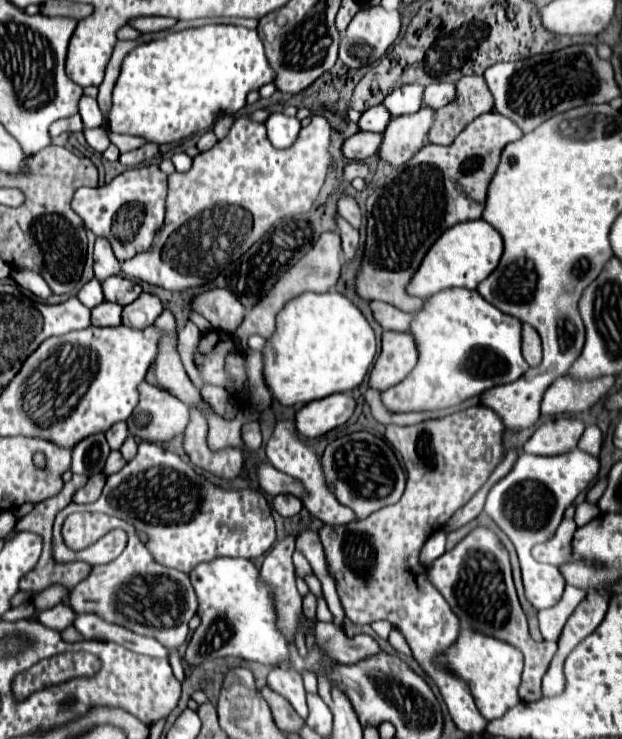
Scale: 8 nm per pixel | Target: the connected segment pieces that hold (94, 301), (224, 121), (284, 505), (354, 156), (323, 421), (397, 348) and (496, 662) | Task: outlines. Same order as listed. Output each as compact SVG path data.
M96 279L88 281L88 283L80 289L78 299L80 299L86 307L90 307L90 309L92 309L92 307L96 307L96 305L100 305L100 303L104 301L104 293L102 293L100 283L98 283Z
M224 115L224 117L218 117L216 125L214 125L214 133L218 139L222 139L232 127L232 115Z
M278 495L278 497L274 497L272 505L282 517L294 517L302 509L302 501L294 495Z
M358 131L356 135L348 137L348 141L344 141L342 153L350 161L364 161L364 159L376 155L378 149L380 149L380 145L382 145L382 135L380 133Z
M334 393L318 401L306 403L296 413L296 429L304 437L320 437L340 425L344 425L356 409L356 401L350 393Z
M384 331L382 353L370 373L370 387L386 391L398 385L418 363L418 349L412 333Z
M462 629L458 643L452 645L438 661L446 661L446 669L466 679L476 707L488 721L502 717L510 707L520 703L518 687L522 677L522 653L516 647L494 637L484 637L480 633Z

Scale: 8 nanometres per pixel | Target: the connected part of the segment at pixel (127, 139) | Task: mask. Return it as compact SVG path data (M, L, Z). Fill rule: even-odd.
M106 129L110 141L120 149L120 153L126 153L126 151L132 151L132 149L138 149L142 145L146 145L146 139L142 137L130 136L130 135L112 135L108 129Z

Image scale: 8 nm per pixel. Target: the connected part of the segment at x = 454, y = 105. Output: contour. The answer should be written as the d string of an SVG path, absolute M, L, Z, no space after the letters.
M462 77L456 83L456 99L436 111L436 121L428 133L430 143L450 145L468 123L490 109L494 109L494 97L488 91L484 77Z

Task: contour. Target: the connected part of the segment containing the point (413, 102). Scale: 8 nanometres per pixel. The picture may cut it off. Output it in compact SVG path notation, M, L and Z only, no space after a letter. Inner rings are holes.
M402 85L400 89L392 91L384 99L384 105L392 113L392 117L414 113L422 107L422 91L424 89L426 89L424 85Z

